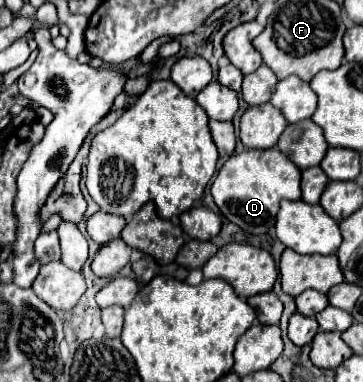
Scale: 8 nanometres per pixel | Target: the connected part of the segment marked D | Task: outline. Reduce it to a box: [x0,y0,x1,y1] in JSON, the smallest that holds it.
[212,150,300,234]

